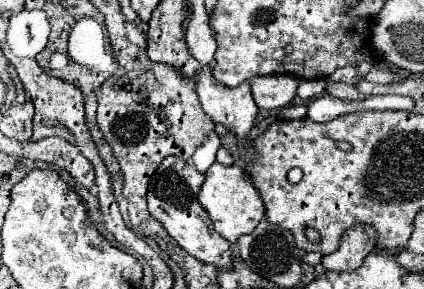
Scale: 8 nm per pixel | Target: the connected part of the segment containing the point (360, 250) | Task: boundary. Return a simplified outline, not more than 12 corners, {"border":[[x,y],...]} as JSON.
{"border":[[357,225],[323,257],[327,271],[351,271],[377,247],[377,231]]}

